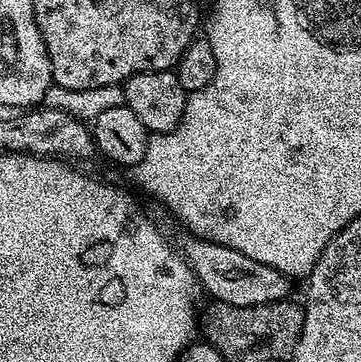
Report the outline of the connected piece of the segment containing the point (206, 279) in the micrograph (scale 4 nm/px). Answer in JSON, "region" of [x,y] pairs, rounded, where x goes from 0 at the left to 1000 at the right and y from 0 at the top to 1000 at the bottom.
{"region":[[[510,641],[507,657],[490,666],[490,688],[518,735],[540,754],[540,773],[576,809],[576,823],[634,837],[645,848],[712,848],[759,831],[792,831],[809,818],[809,768],[795,757],[723,727],[712,715],[690,715],[690,704],[668,704],[645,682],[604,677],[573,666],[565,655],[543,655],[537,644]]]}

